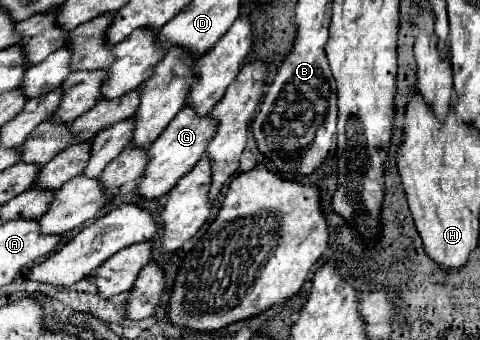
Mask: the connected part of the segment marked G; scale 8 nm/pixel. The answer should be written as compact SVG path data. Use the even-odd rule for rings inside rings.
M183 107L175 119L165 127L165 131L159 135L159 139L147 149L149 161L147 167L137 181L137 195L143 199L159 199L161 195L169 193L171 187L185 175L189 173L195 163L201 159L201 155L207 149L207 143L215 135L215 121L209 117L199 117L191 107Z

